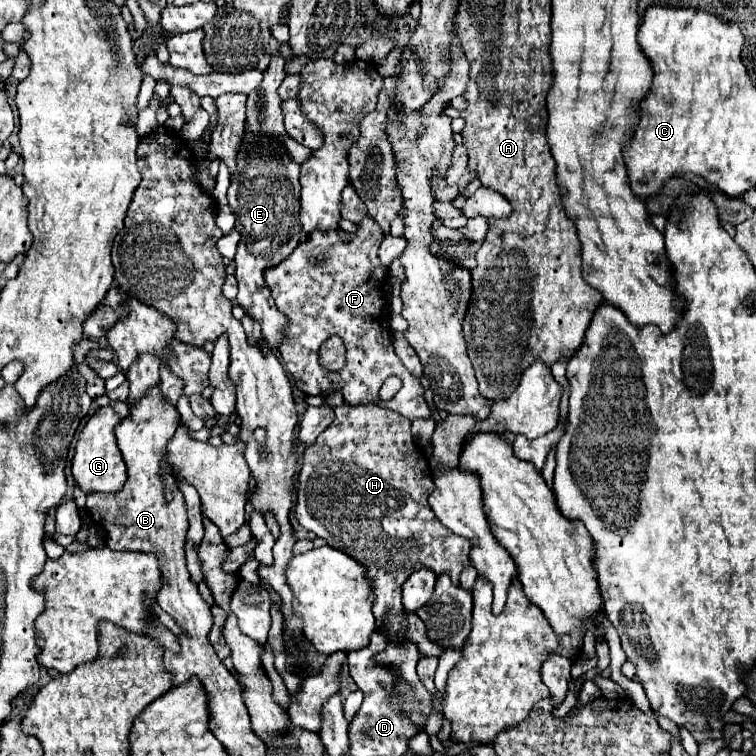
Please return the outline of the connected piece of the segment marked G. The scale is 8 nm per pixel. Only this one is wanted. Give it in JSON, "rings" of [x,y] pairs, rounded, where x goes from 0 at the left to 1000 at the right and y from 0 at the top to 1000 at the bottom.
{"rings":[[[147,530],[142,538],[128,541],[115,562],[110,565],[104,583],[99,589],[99,599],[94,607],[94,626],[97,634],[102,639],[102,644],[110,652],[152,652],[160,649],[165,636],[168,636],[168,618],[165,610],[160,607],[160,597],[152,586],[152,562],[165,554],[165,549],[171,549],[171,536],[168,533],[157,533],[157,530]]]}

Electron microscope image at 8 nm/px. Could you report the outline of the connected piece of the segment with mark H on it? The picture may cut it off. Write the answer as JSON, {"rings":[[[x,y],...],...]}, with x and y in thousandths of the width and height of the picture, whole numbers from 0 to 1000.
{"rings":[[[454,533],[451,538],[443,541],[440,560],[422,575],[419,586],[414,591],[406,591],[401,599],[396,636],[393,636],[393,668],[390,668],[390,684],[406,702],[414,702],[419,710],[427,710],[435,724],[459,731],[475,747],[483,750],[485,766],[496,784],[493,813],[501,821],[504,832],[509,827],[509,813],[515,821],[515,835],[507,832],[507,837],[515,843],[517,851],[507,864],[499,866],[499,872],[509,874],[512,880],[528,888],[530,903],[525,906],[525,914],[530,919],[530,933],[536,935],[536,943],[554,962],[562,959],[562,951],[570,943],[570,925],[567,914],[560,909],[549,888],[552,874],[557,869],[549,851],[544,848],[538,848],[536,853],[525,851],[525,837],[536,829],[530,771],[536,771],[536,766],[557,750],[567,750],[578,761],[594,758],[599,771],[604,771],[612,750],[620,742],[620,729],[623,729],[620,713],[599,708],[597,702],[583,697],[581,687],[573,681],[565,665],[567,649],[573,649],[573,636],[567,631],[567,610],[560,594],[552,591],[544,581],[544,557],[496,533],[483,533],[483,536]]]}

